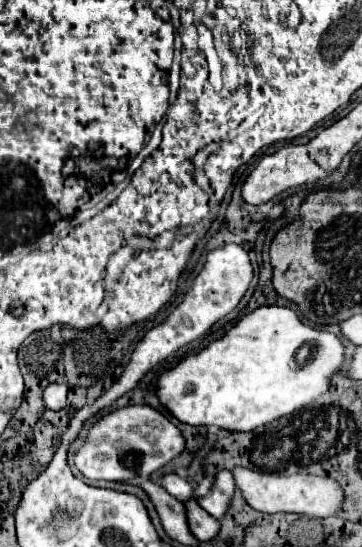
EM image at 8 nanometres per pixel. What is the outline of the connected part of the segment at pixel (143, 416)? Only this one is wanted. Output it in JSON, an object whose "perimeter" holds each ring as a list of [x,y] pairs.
{"perimeter":[[[129,405],[107,413],[89,427],[85,443],[75,453],[75,467],[87,479],[127,481],[135,477],[147,479],[153,471],[175,459],[185,449],[181,431],[159,411],[149,405]]]}

